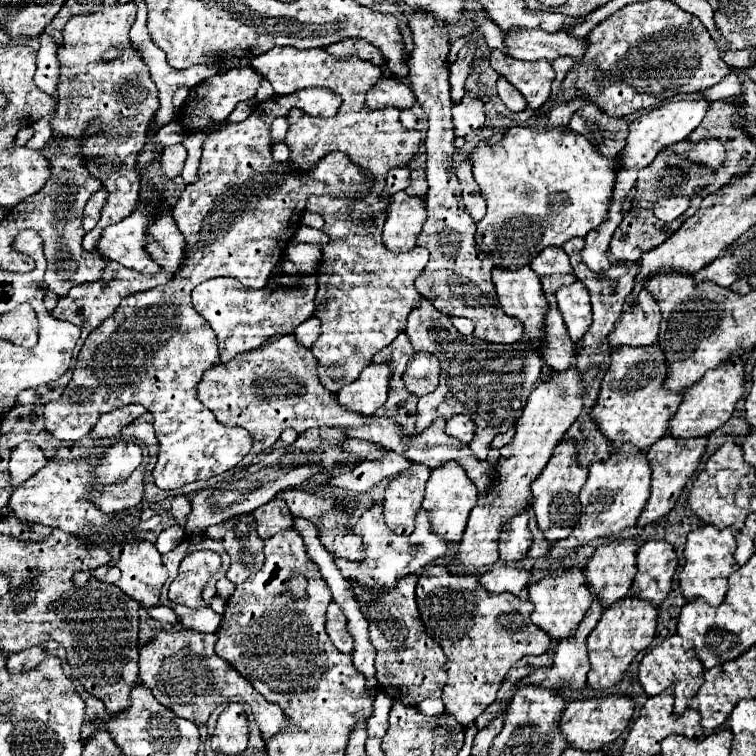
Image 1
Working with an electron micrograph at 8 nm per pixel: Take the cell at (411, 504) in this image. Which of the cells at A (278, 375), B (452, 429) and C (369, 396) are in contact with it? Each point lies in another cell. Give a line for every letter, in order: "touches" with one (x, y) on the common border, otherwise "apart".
A: touches (422, 463)
B: apart
C: apart

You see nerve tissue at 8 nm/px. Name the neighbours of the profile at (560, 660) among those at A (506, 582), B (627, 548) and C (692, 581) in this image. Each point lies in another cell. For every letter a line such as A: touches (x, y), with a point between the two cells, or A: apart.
A: apart
B: touches (599, 603)
C: apart

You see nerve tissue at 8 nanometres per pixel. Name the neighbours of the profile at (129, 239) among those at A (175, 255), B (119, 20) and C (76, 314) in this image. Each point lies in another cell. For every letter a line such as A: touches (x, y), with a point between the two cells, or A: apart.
A: touches (147, 235)
B: touches (115, 222)
C: touches (131, 268)

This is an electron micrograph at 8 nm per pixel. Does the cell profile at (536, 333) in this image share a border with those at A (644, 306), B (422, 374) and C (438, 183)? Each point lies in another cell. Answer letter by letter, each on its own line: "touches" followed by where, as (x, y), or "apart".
A: apart
B: apart
C: touches (502, 308)

